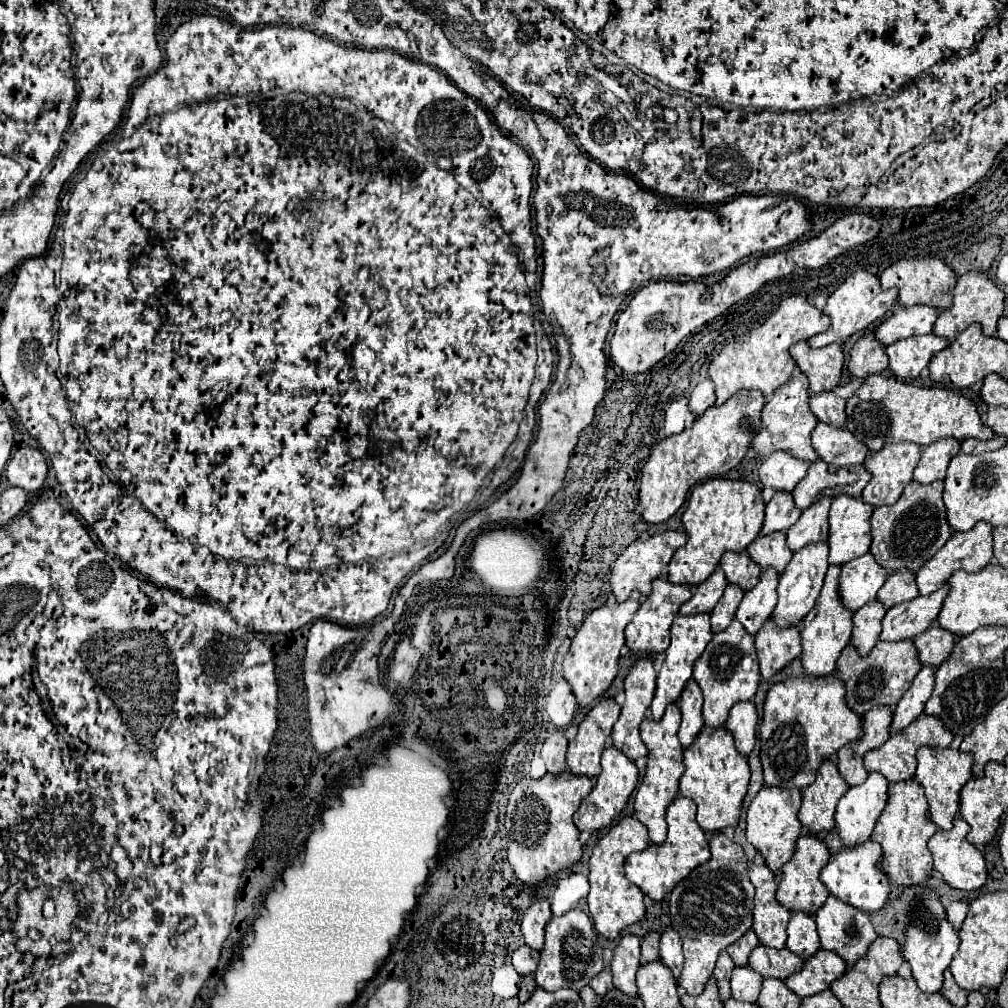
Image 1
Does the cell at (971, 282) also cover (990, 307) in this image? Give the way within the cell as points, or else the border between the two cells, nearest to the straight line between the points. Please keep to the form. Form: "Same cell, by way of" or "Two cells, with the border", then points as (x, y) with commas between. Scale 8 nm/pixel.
Same cell, by way of (979, 296)

